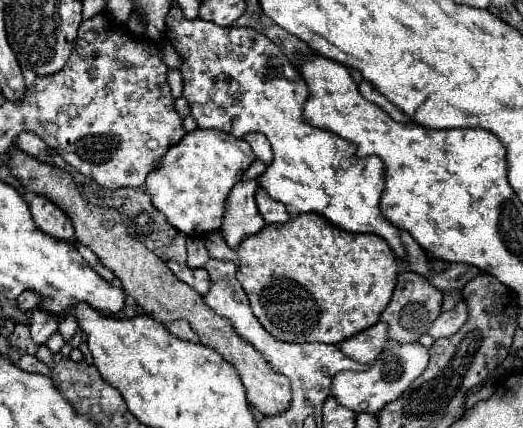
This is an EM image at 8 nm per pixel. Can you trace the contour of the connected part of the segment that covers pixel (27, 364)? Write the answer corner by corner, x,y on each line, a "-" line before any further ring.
23,356
21,360
19,360
19,366
23,368
23,370
27,370
27,372
41,372
41,374
45,374
45,376
49,376
51,374
51,370
49,370
49,366
47,364
43,364
37,356

